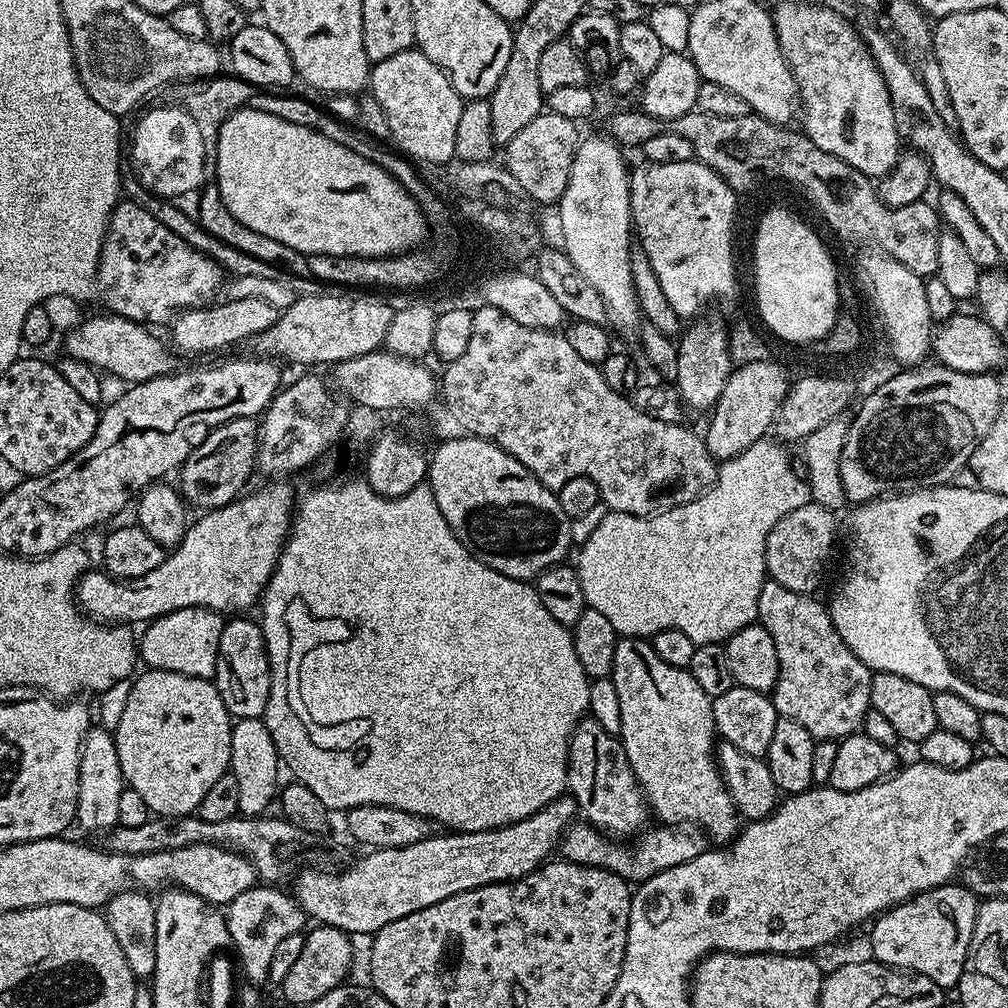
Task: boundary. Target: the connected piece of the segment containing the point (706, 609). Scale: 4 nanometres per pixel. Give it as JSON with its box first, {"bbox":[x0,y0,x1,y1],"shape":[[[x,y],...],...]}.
{"bbox":[576,474,773,645],"shape":[[[717,474],[715,484],[697,499],[669,511],[661,512],[656,516],[636,516],[625,512],[609,511],[592,532],[590,538],[580,546],[576,569],[579,581],[582,583],[585,605],[601,611],[614,626],[619,637],[645,639],[650,638],[654,633],[660,633],[662,629],[681,629],[696,645],[719,644],[725,643],[738,629],[744,628],[758,618],[758,597],[762,586],[768,579],[765,566],[765,546],[773,526],[768,524],[768,528],[760,528],[760,516],[756,516],[756,512],[760,512],[760,508],[740,508],[740,504],[732,504],[732,508],[728,508],[728,504],[724,504],[724,488],[719,488],[717,484],[724,484],[724,476]]]}

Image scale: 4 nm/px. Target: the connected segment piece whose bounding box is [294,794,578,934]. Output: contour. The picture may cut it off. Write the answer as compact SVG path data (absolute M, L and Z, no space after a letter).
M565 794L530 818L505 828L481 832L452 830L444 834L448 836L433 834L422 842L414 842L414 846L377 848L349 868L301 871L294 880L294 895L305 917L316 920L312 922L317 925L325 924L349 934L374 934L382 926L406 918L406 914L426 910L426 906L434 906L454 894L530 874L557 851L577 812L575 800Z

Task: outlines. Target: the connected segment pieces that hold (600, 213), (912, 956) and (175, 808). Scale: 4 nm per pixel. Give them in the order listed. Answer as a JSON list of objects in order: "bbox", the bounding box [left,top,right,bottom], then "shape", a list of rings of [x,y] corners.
[{"bbox":[558,135,642,333],"shape":[[[607,135],[581,139],[570,170],[570,182],[558,202],[558,232],[565,236],[562,251],[574,262],[578,274],[602,294],[607,323],[620,332],[635,333],[642,317],[630,274],[634,229],[628,193],[630,168],[624,165],[623,154],[621,145]]]},{"bbox":[871,882,977,990],"shape":[[[949,882],[928,892],[920,892],[875,917],[871,925],[871,959],[885,964],[887,968],[930,978],[930,982],[938,982],[938,986],[946,990],[955,989],[962,978],[970,950],[977,903],[976,893],[960,882]]]},{"bbox":[114,670,233,817],"shape":[[[144,670],[144,673],[140,677],[138,676],[131,681],[132,689],[128,695],[126,710],[122,710],[122,718],[114,721],[118,762],[122,766],[124,783],[127,787],[138,790],[138,795],[145,800],[149,813],[155,814],[157,817],[191,816],[202,802],[202,797],[206,795],[206,790],[210,790],[210,786],[214,786],[214,782],[218,782],[218,778],[222,778],[222,774],[229,771],[233,717],[229,716],[226,706],[222,702],[222,698],[218,694],[216,685],[212,680],[203,680],[197,676],[187,676],[177,672],[157,672],[155,670]]]}]

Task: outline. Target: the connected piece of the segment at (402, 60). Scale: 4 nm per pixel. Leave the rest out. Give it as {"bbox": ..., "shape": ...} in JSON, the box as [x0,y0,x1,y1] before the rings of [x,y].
{"bbox":[370,47,466,165],"shape":[[[419,47],[375,61],[370,68],[370,94],[382,106],[382,114],[390,122],[391,139],[403,155],[421,165],[453,163],[454,138],[466,100],[457,94],[448,73]]]}

